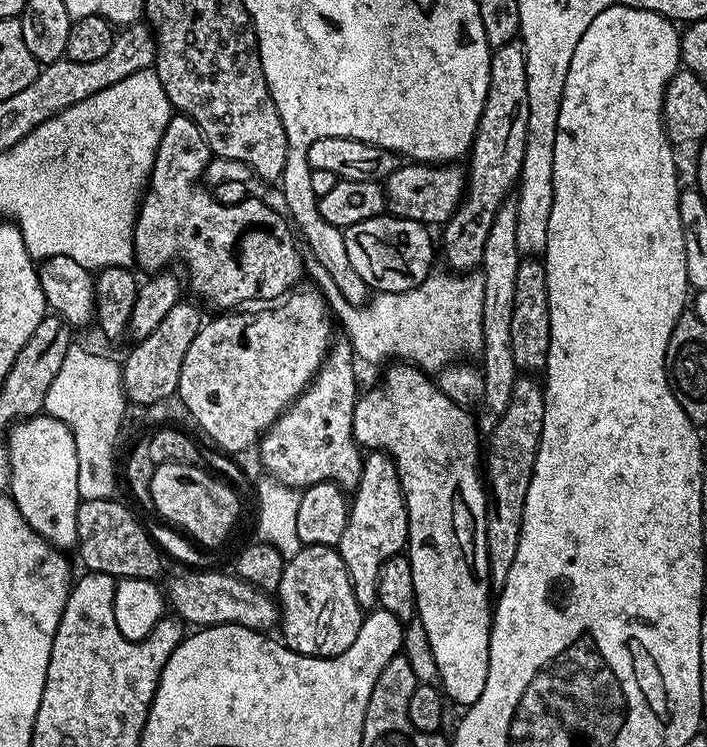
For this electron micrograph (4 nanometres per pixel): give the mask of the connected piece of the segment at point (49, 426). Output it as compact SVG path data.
M41 414L13 424L7 429L6 436L12 467L10 495L22 518L26 518L28 525L48 544L53 544L61 550L75 549L76 519L81 499L78 494L78 446L74 446L74 434L58 418Z

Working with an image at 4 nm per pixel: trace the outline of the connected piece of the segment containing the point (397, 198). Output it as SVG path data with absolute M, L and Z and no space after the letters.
M404 162L390 174L386 181L387 211L404 220L413 220L425 226L442 226L452 217L464 198L466 172L459 163L421 164Z

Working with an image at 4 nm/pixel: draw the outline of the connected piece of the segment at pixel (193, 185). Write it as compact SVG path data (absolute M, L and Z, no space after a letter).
M174 114L162 142L158 142L152 175L138 205L135 263L141 264L145 273L155 274L181 260L188 267L193 290L202 299L212 300L216 310L239 309L255 296L264 300L283 297L305 275L298 240L289 221L270 210L260 198L249 198L234 206L218 202L202 183L212 159L214 153L200 127L189 116Z

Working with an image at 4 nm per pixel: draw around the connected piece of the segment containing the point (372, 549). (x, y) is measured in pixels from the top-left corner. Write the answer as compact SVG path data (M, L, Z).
M372 450L364 456L362 475L356 483L350 500L346 530L342 534L338 551L350 574L350 586L361 610L377 607L378 574L391 556L399 556L408 542L408 511L404 491L398 478L396 463L387 454Z

